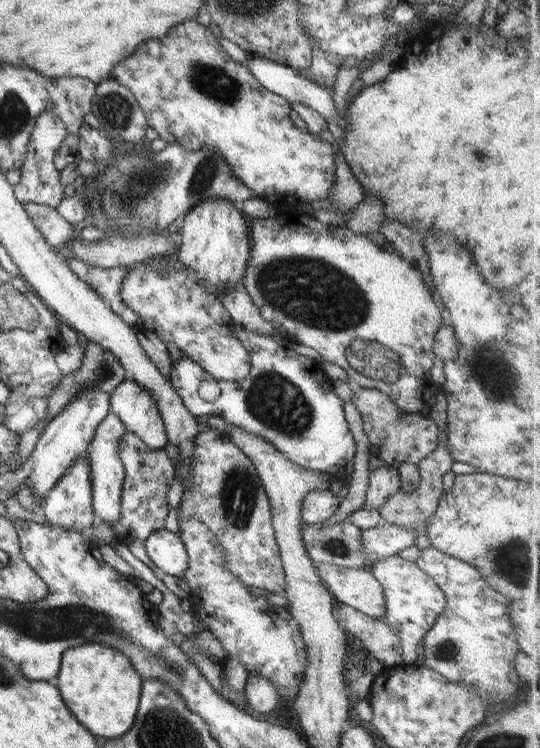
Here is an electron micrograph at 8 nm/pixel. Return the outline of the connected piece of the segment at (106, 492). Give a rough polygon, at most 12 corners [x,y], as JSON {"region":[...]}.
{"region":[[110,412],[87,452],[97,522],[120,520],[125,424]]}

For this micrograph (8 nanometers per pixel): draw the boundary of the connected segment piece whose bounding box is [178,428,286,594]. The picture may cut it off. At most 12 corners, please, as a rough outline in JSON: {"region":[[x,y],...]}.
{"region":[[224,432],[196,435],[179,516],[240,582],[283,594],[272,510]]}

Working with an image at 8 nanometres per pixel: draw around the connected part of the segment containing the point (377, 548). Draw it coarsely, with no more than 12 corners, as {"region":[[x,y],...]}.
{"region":[[390,523],[362,530],[368,562],[414,546],[416,529]]}

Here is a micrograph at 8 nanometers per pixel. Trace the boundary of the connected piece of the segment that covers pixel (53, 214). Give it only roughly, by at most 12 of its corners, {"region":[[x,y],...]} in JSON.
{"region":[[35,203],[24,206],[52,247],[73,240],[73,224],[56,209]]}

